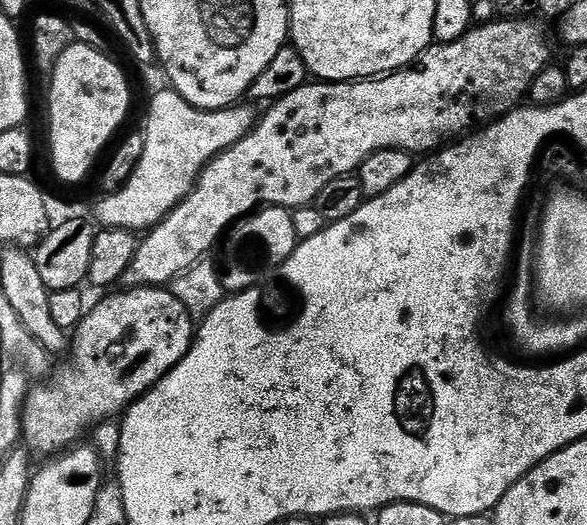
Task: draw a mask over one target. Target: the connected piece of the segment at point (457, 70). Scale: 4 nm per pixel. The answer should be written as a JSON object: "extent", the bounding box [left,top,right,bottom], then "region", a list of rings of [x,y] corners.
{"extent":[121,18,552,288],"region":[[[494,18],[491,24],[480,25],[481,23],[479,23],[477,26],[471,27],[470,31],[465,32],[460,38],[456,38],[456,42],[448,42],[447,44],[431,43],[430,47],[425,48],[422,55],[409,68],[399,68],[396,72],[387,72],[384,76],[368,80],[307,82],[304,86],[300,86],[300,90],[292,90],[292,94],[273,101],[267,107],[270,109],[263,116],[261,113],[254,129],[244,138],[240,138],[231,148],[221,152],[216,159],[210,161],[206,165],[206,169],[198,175],[198,182],[194,185],[193,190],[159,224],[155,224],[153,228],[149,229],[141,237],[136,254],[132,258],[128,270],[123,274],[121,283],[131,288],[169,285],[176,277],[188,271],[197,260],[203,259],[209,253],[206,251],[214,243],[217,245],[225,237],[231,226],[237,224],[242,217],[250,215],[251,212],[263,206],[273,206],[287,210],[303,208],[305,204],[313,204],[316,194],[320,194],[320,190],[324,190],[324,186],[328,186],[328,182],[332,182],[332,178],[340,178],[341,176],[357,173],[359,166],[372,154],[379,152],[381,148],[395,148],[396,150],[404,150],[411,154],[419,154],[418,152],[422,152],[421,154],[433,154],[443,146],[449,145],[455,138],[465,137],[471,130],[477,129],[479,126],[485,126],[497,120],[498,117],[506,115],[513,108],[519,107],[523,103],[524,97],[530,91],[530,84],[552,60],[550,58],[550,40],[536,21],[537,19],[534,18],[523,18],[521,20]]]}

